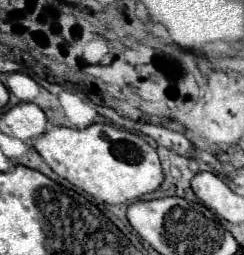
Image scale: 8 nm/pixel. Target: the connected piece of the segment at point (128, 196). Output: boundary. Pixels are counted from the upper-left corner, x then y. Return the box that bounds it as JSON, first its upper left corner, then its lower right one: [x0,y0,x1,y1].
[34,123,164,205]

